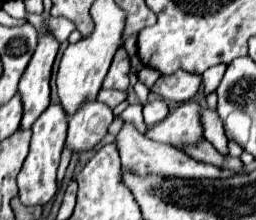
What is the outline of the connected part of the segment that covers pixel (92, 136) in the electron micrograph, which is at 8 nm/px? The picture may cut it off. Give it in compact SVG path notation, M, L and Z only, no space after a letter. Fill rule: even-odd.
M83 101L81 109L69 119L67 143L71 151L85 151L97 145L105 135L107 127L113 121L111 109L101 101Z

